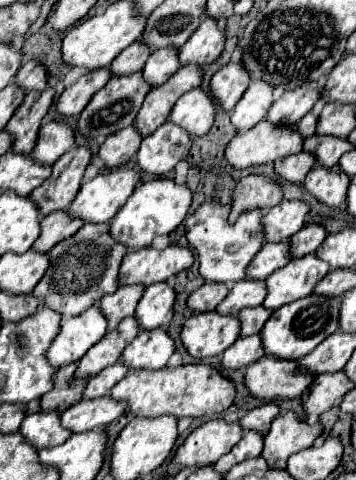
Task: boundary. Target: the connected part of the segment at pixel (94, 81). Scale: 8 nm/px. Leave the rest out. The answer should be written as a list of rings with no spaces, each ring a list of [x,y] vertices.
[[[97,68],[97,72],[85,72],[59,96],[57,112],[63,116],[79,116],[93,98],[93,94],[101,90],[111,80],[111,76],[113,74],[109,72],[109,68]]]

